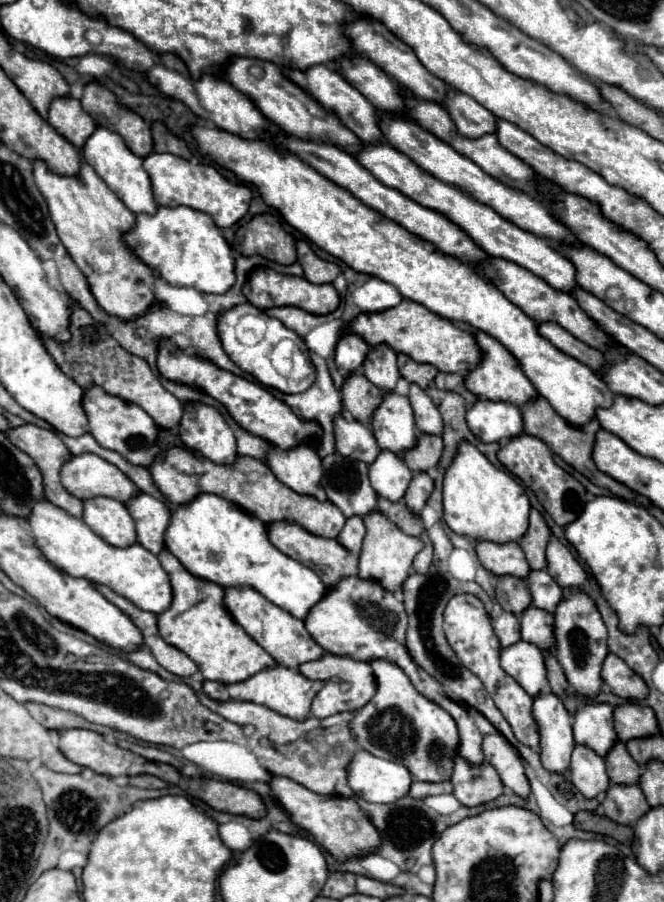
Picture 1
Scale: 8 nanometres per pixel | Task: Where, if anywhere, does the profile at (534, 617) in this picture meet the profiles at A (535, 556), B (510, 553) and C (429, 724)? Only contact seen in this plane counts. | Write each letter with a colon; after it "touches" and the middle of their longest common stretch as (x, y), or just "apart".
A: apart
B: apart
C: apart

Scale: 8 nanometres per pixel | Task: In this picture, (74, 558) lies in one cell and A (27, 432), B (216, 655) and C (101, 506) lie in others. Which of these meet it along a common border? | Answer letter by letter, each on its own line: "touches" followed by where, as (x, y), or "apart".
A: touches (62, 508)
B: touches (170, 585)
C: touches (103, 538)

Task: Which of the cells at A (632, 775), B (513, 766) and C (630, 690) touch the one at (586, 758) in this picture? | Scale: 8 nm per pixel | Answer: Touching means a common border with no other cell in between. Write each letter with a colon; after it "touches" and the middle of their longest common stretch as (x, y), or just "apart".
A: touches (606, 771)
B: apart
C: apart

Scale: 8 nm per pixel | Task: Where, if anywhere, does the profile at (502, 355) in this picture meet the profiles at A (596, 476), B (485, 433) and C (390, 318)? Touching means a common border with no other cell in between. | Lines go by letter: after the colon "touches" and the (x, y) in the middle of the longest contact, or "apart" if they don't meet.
A: touches (529, 400)
B: touches (500, 400)
C: touches (481, 353)

